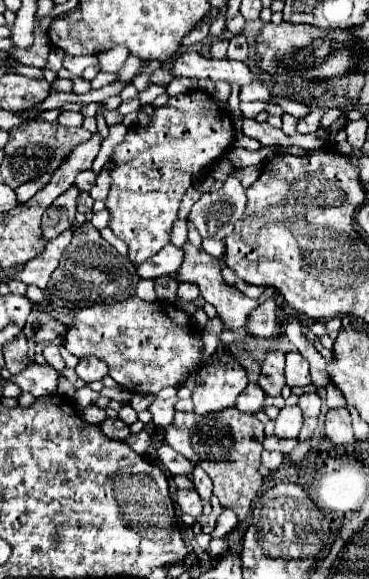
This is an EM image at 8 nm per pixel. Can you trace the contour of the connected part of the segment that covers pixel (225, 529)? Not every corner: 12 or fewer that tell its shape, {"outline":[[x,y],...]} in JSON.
{"outline":[[224,510],[216,522],[212,538],[230,534],[238,524],[232,510]]}

